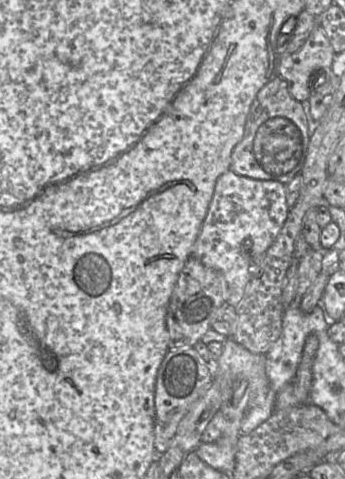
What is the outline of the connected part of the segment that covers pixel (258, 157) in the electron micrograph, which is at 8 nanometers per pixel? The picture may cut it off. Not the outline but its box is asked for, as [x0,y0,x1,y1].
[230,76,310,184]

